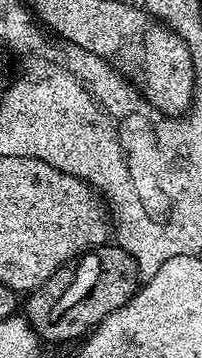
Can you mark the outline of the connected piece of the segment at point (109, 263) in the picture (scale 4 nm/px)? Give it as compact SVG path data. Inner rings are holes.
M114 242L89 249L73 261L69 270L56 273L48 278L48 282L44 282L25 297L26 321L32 326L39 341L77 341L104 318L108 318L108 314L120 310L120 306L132 299L140 287L138 265L132 254L128 254Z

